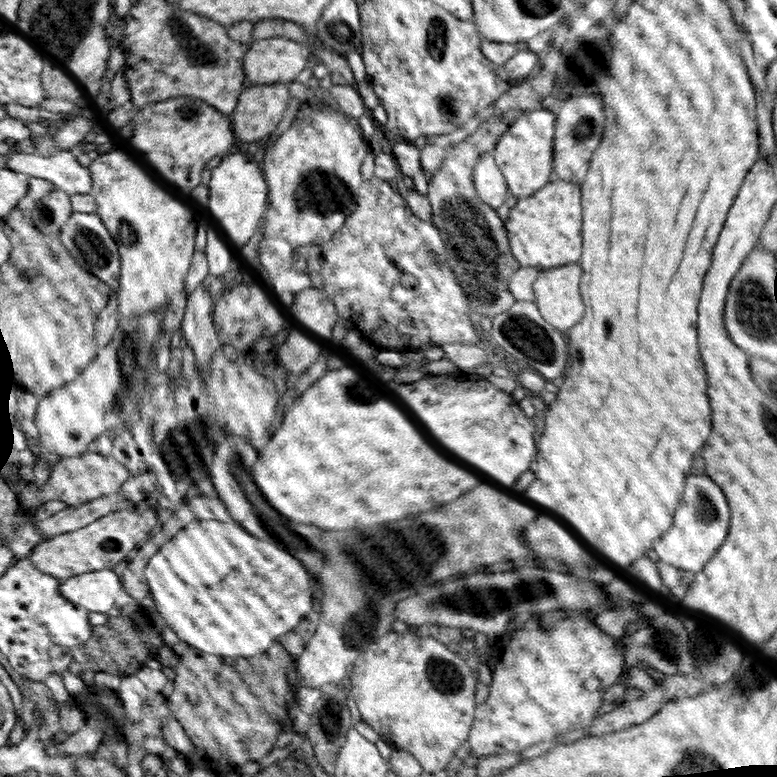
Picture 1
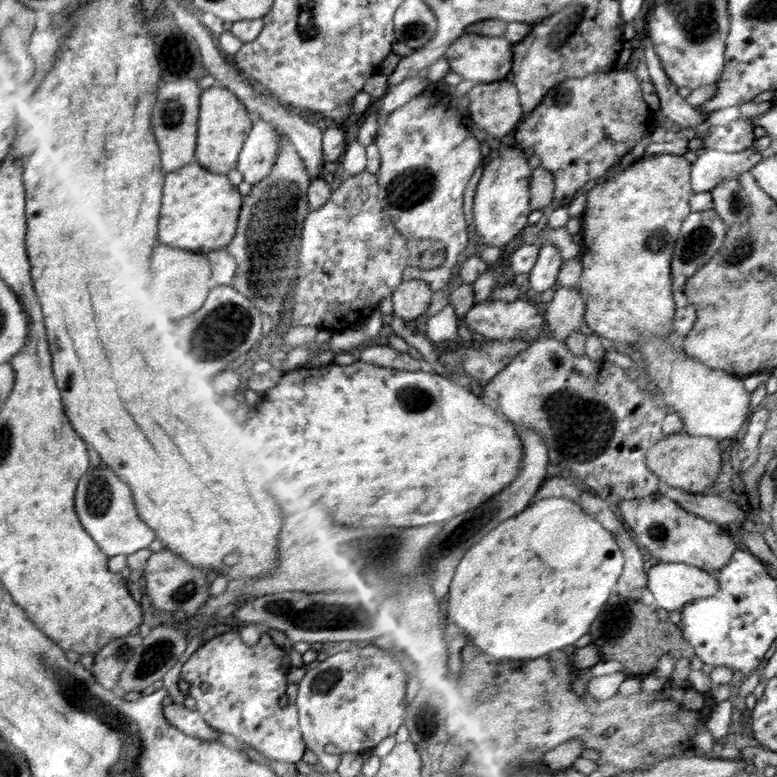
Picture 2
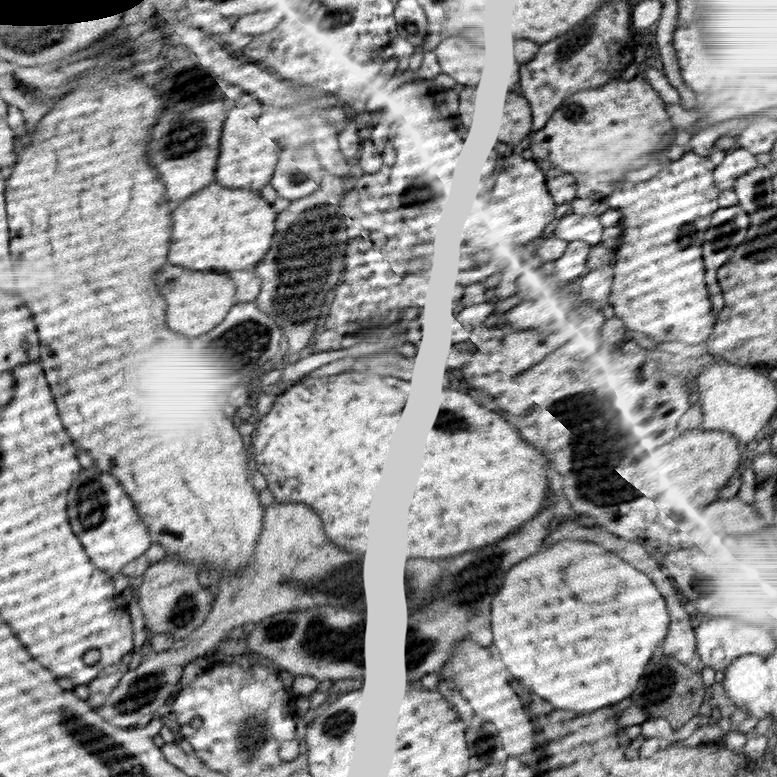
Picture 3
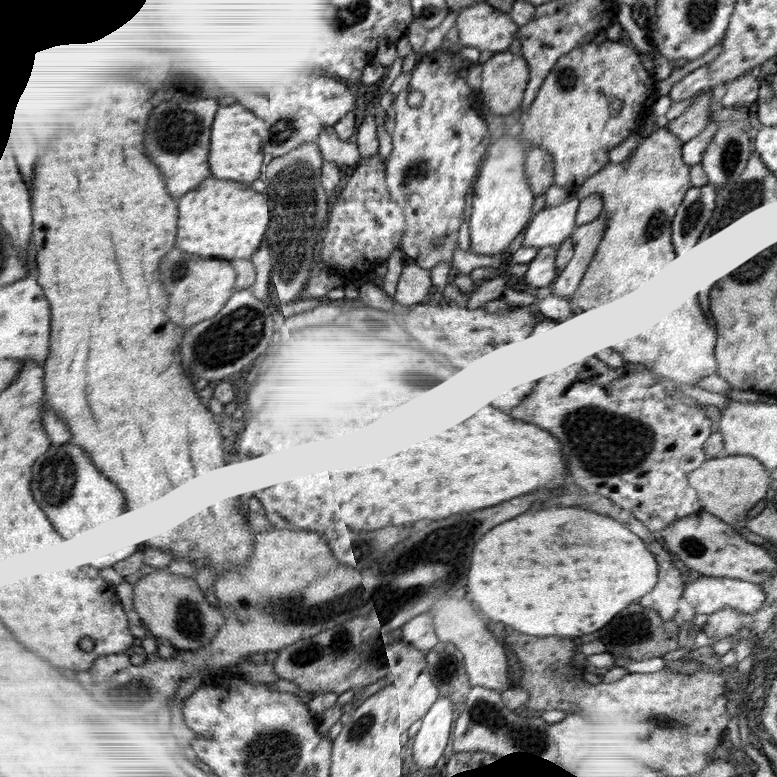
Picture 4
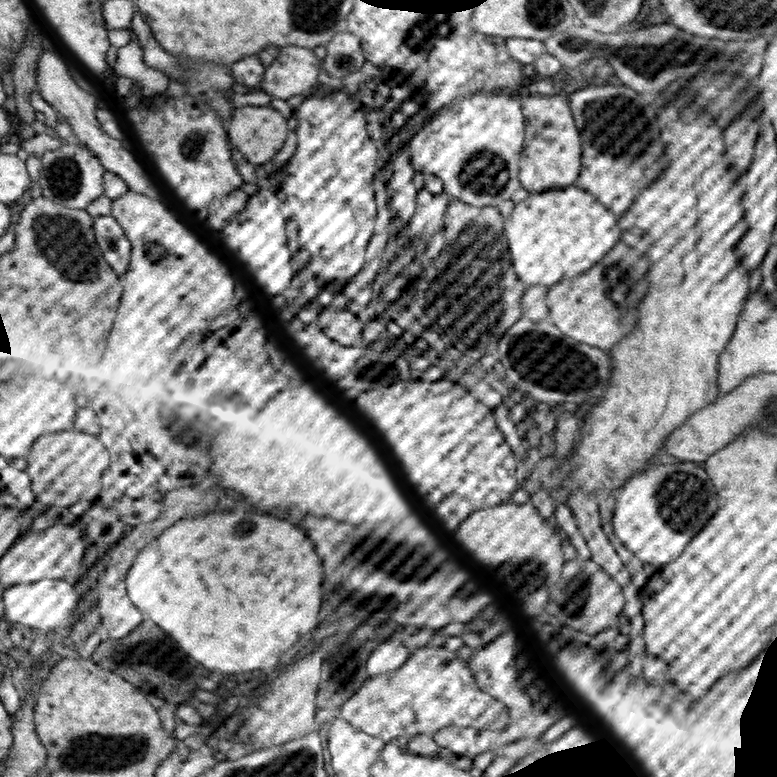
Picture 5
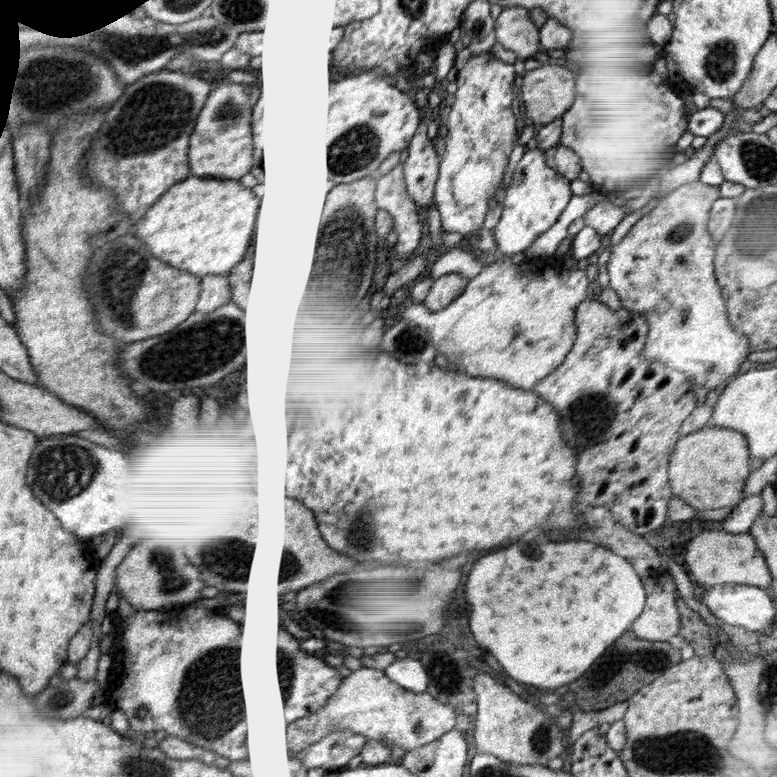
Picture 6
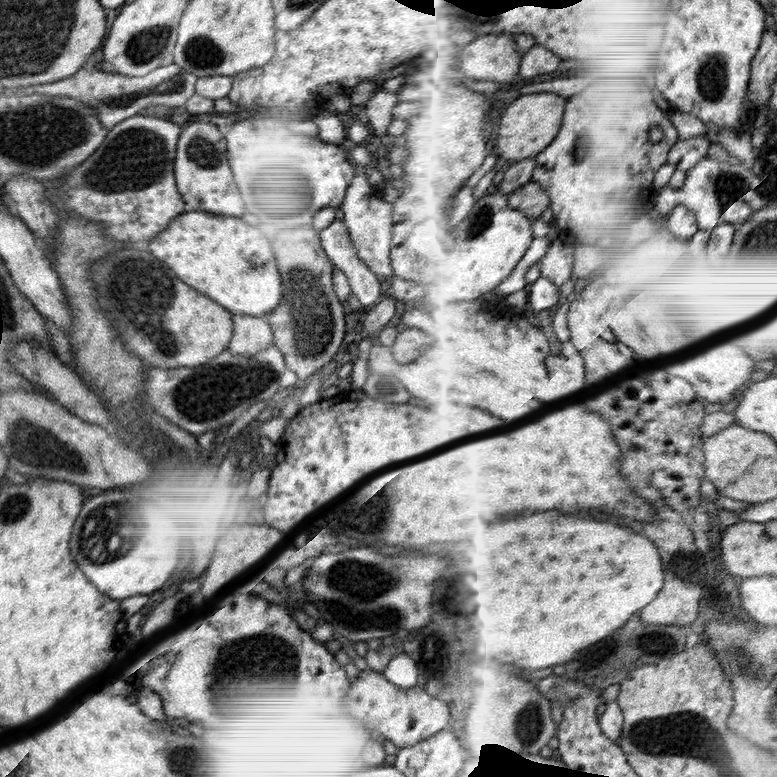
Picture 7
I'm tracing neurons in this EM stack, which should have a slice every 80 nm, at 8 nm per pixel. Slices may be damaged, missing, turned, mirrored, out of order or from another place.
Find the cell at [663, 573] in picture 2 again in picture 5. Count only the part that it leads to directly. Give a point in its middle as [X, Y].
[50, 605]

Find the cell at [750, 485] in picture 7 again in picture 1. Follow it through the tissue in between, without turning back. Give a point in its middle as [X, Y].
[77, 481]

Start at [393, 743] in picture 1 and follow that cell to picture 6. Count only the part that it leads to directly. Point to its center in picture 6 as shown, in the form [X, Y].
[370, 704]

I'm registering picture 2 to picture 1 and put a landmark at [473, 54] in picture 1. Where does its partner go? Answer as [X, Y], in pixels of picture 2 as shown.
[270, 31]

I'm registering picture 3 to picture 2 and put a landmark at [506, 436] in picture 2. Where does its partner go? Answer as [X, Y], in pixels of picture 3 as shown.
[520, 465]

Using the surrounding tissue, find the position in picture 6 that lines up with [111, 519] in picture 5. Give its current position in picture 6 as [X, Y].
[655, 527]

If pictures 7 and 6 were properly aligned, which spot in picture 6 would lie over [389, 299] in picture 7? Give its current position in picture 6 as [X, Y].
[429, 243]

